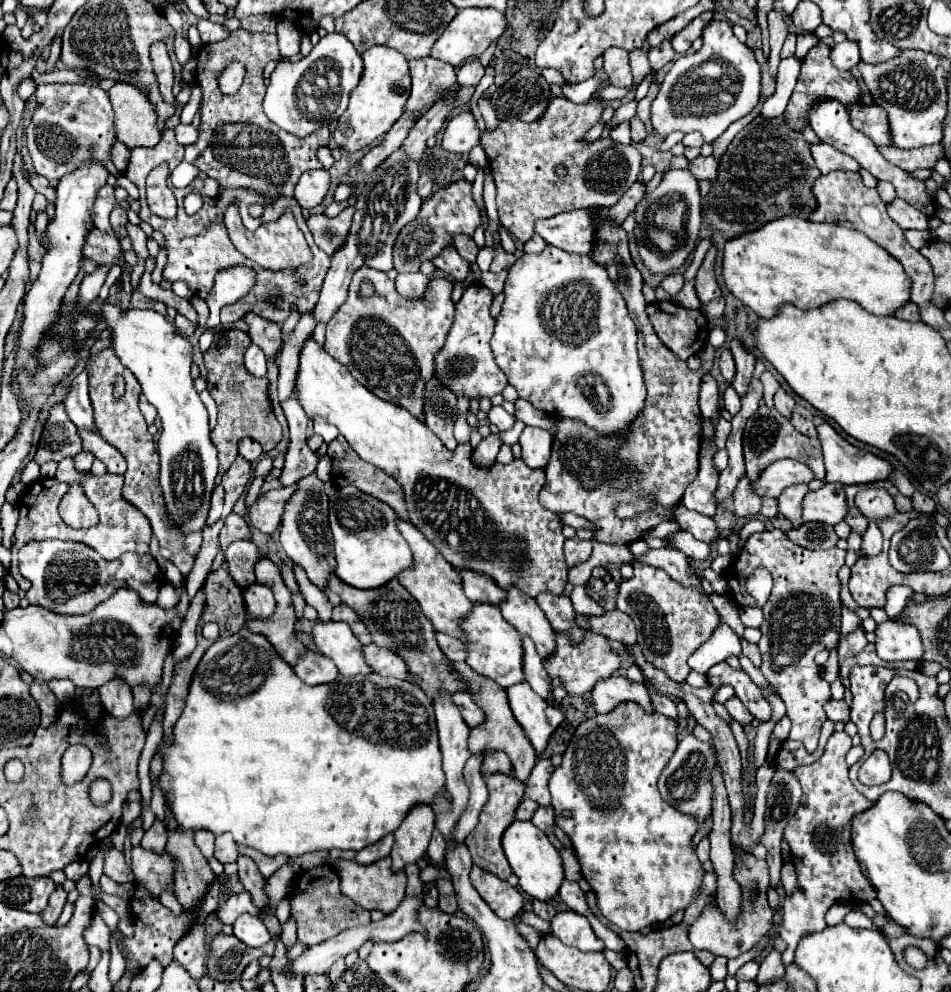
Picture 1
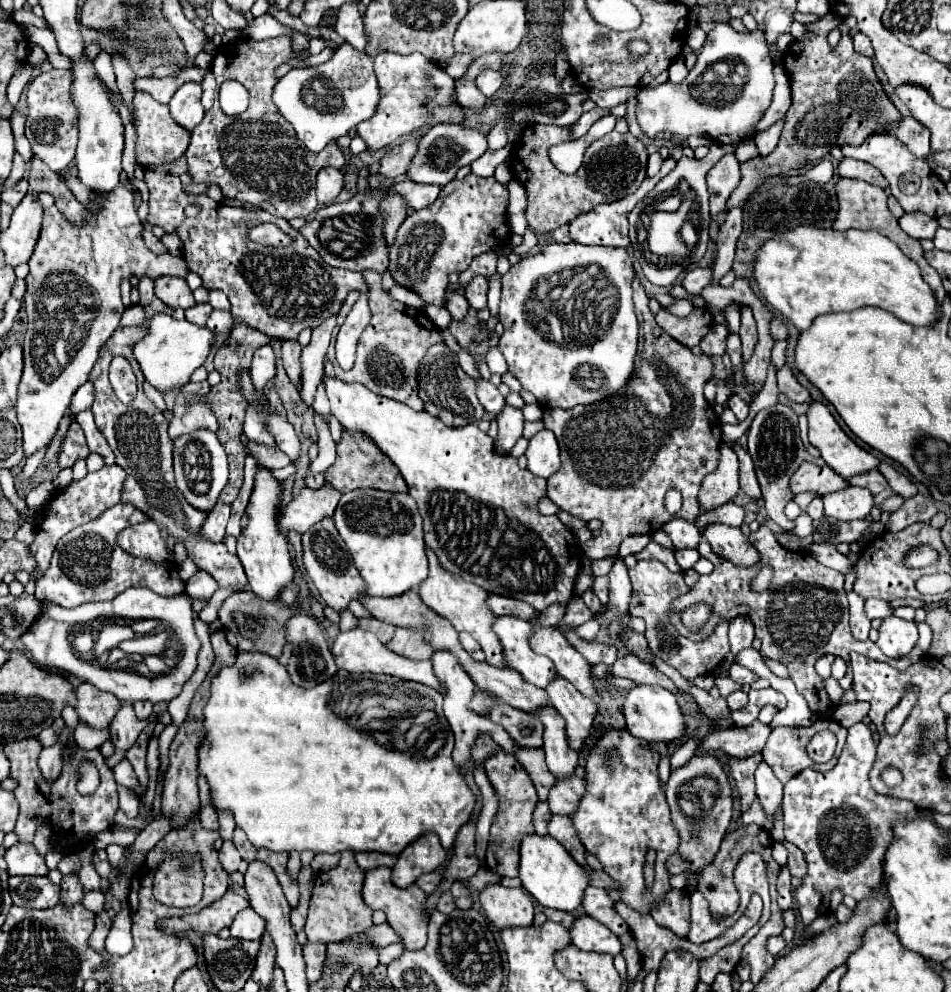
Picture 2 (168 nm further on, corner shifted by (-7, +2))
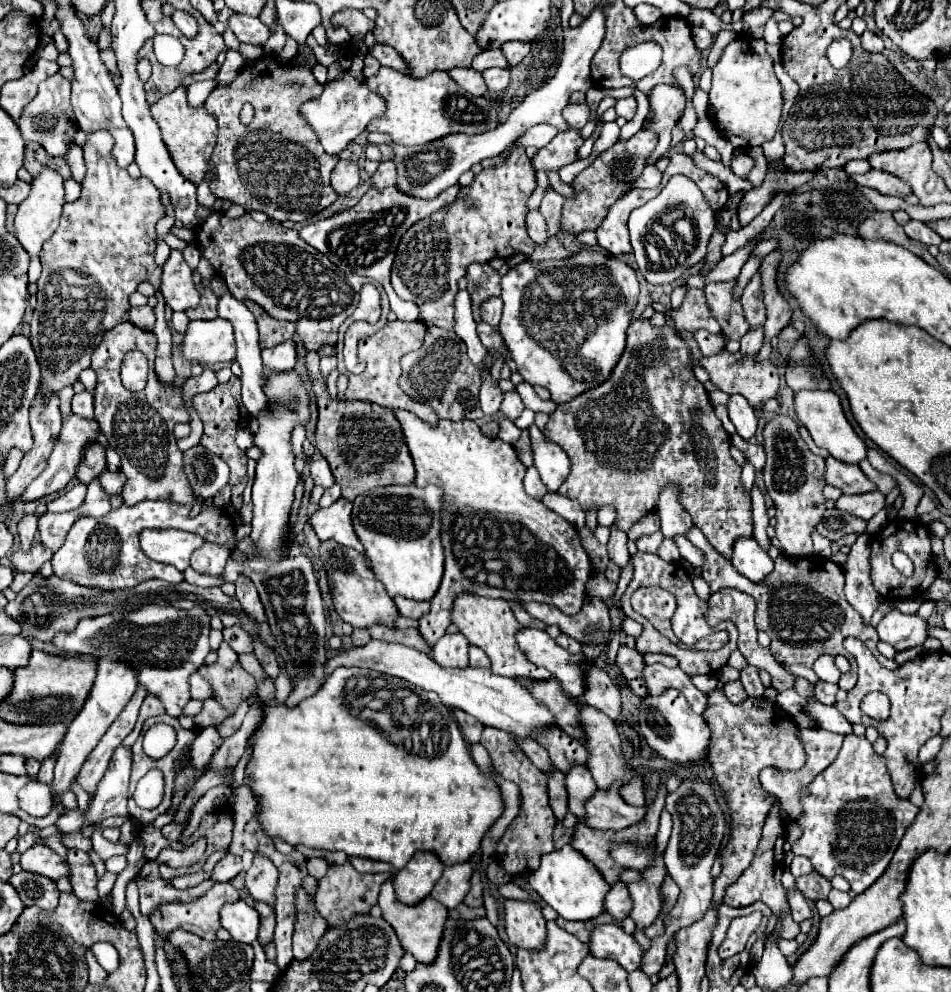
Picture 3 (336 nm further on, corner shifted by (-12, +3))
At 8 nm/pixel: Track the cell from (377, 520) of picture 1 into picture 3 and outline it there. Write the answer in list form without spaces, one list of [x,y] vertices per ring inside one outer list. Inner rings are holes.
[[[385,486],[373,488],[359,494],[353,502],[353,526],[365,546],[365,556],[371,562],[373,574],[379,582],[385,584],[385,590],[391,598],[403,596],[409,600],[431,600],[439,590],[443,578],[443,546],[441,546],[441,506],[443,490],[435,486],[417,488],[407,486]]]

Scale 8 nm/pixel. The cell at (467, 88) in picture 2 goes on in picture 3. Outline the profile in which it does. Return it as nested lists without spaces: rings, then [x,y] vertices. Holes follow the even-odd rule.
[[[453,68],[453,70],[447,70],[447,74],[463,88],[467,90],[469,94],[473,96],[483,96],[487,92],[487,86],[483,82],[483,76],[481,72],[475,72],[473,68]]]

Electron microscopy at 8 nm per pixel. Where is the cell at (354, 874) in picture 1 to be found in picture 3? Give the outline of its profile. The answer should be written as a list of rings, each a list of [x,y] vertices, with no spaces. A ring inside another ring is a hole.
[[[385,882],[379,894],[379,906],[383,910],[383,918],[393,926],[393,930],[399,936],[399,942],[403,946],[405,952],[413,954],[417,962],[421,964],[431,964],[431,960],[435,960],[437,952],[439,952],[439,940],[443,936],[443,924],[447,922],[447,908],[443,908],[443,904],[439,904],[435,898],[425,898],[423,902],[415,904],[415,906],[405,906],[397,900],[395,892],[393,892],[393,884]]]

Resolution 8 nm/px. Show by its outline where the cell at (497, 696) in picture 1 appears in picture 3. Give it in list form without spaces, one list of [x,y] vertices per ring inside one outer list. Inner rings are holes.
[[[559,770],[549,774],[549,804],[561,822],[567,814],[567,790],[563,788],[563,774]]]

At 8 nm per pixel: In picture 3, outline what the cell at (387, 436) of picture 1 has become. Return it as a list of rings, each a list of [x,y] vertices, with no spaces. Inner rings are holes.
[[[393,410],[403,426],[407,446],[411,450],[417,478],[415,486],[435,484],[443,488],[443,512],[441,512],[441,540],[445,548],[445,574],[443,582],[431,600],[431,612],[419,618],[419,632],[429,646],[445,636],[451,624],[451,608],[455,596],[477,594],[487,598],[519,600],[519,602],[545,602],[557,606],[565,614],[577,614],[585,604],[585,584],[593,574],[591,560],[581,546],[577,528],[563,520],[559,514],[547,510],[541,500],[525,494],[523,476],[525,466],[519,460],[515,448],[501,438],[487,438],[479,426],[471,420],[439,420],[437,426],[429,426],[415,414],[405,410]]]

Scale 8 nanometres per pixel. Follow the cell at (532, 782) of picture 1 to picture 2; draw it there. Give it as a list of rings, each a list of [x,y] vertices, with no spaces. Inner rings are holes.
[[[576,775],[570,777],[556,777],[556,783],[550,789],[548,803],[552,813],[570,815],[578,807],[578,799],[584,793],[584,781]]]

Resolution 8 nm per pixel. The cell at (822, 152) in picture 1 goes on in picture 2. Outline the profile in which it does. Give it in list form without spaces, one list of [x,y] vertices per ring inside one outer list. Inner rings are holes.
[[[842,159],[838,161],[838,175],[840,177],[848,177],[848,179],[864,179],[866,183],[872,183],[872,185],[878,185],[878,187],[886,187],[888,181],[884,179],[884,175],[872,167],[870,163],[862,163],[862,161],[856,161],[856,159]]]

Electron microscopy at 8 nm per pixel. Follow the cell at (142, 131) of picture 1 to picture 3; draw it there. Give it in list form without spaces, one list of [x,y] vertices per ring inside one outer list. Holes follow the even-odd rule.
[[[181,84],[175,92],[163,96],[157,104],[151,106],[151,116],[159,124],[163,140],[173,156],[177,170],[195,186],[199,186],[209,168],[209,160],[217,140],[217,120],[207,112],[205,106],[193,108],[187,104],[187,84]]]

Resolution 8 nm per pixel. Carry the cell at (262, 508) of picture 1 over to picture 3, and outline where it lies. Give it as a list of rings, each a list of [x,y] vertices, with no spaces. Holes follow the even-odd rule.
[[[339,498],[333,506],[319,508],[311,518],[311,526],[315,528],[321,542],[335,540],[337,544],[363,552],[363,544],[355,536],[355,530],[351,524],[351,502],[349,500]]]

